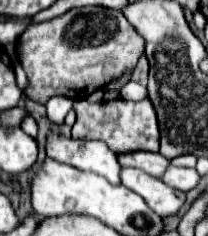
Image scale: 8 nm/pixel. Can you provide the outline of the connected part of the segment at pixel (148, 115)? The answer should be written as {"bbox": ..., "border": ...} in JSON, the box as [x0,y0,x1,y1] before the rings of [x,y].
{"bbox":[72,98,158,154],"border":[[[144,98],[140,102],[130,100],[102,100],[102,102],[88,102],[88,100],[76,100],[74,102],[76,112],[76,124],[72,126],[72,136],[78,140],[102,140],[108,144],[108,148],[116,154],[128,154],[136,150],[148,150],[158,152],[158,120],[156,110],[150,102],[150,98]]]}

